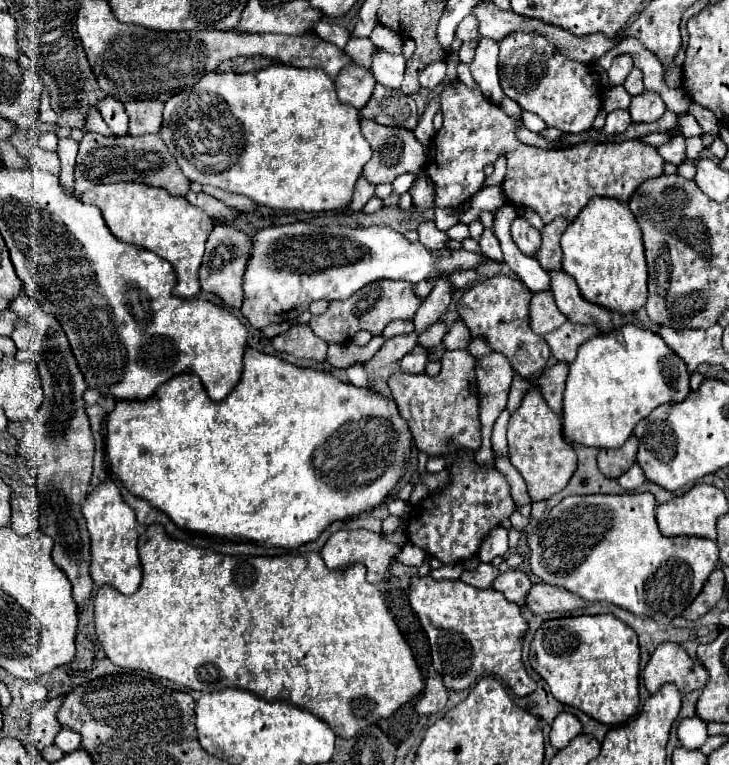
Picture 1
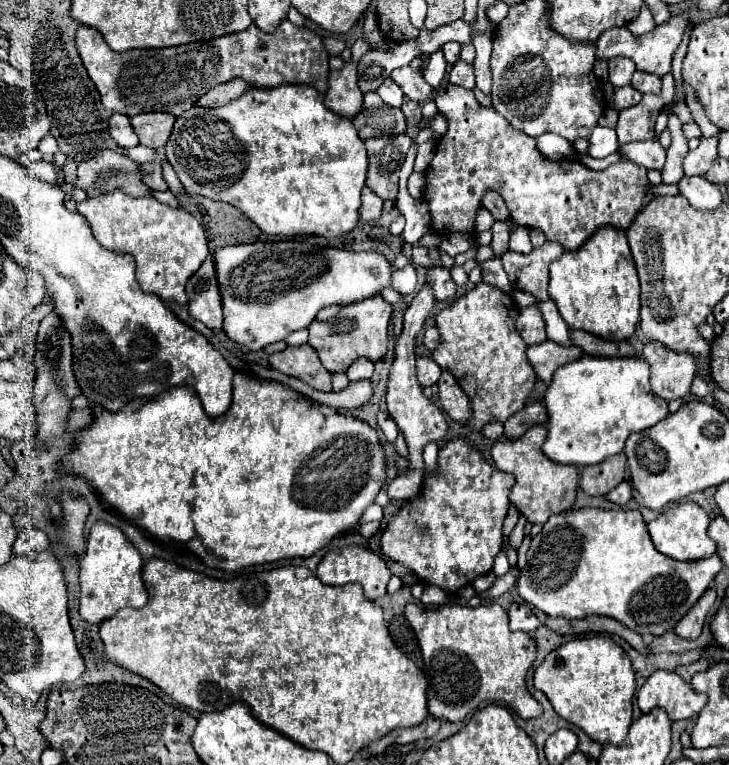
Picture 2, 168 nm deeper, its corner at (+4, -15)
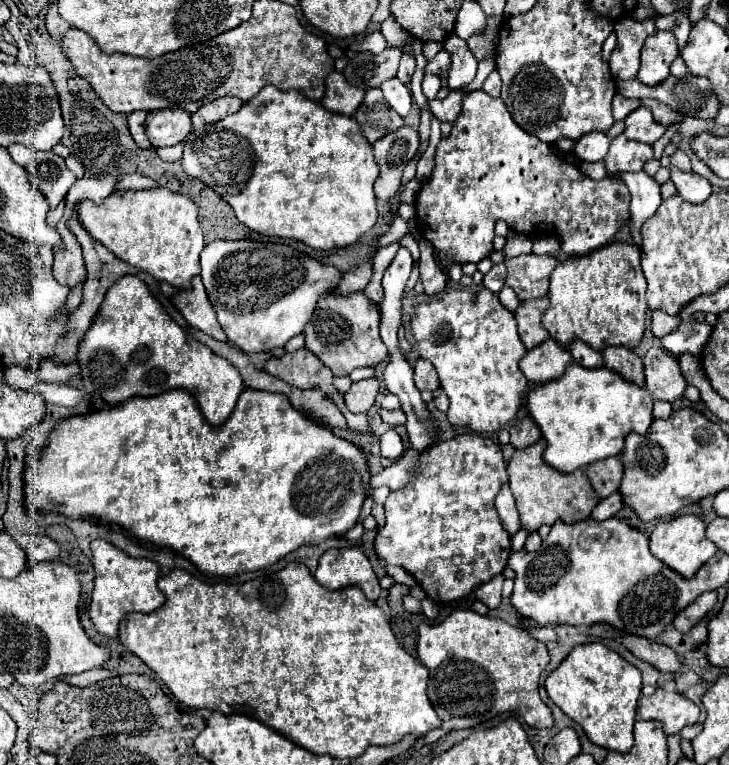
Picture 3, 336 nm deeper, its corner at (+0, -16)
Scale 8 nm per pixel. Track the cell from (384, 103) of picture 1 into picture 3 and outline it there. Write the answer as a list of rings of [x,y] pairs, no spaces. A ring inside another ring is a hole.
[[[369,88],[365,92],[365,100],[361,102],[361,108],[355,112],[355,120],[359,122],[363,136],[371,144],[387,136],[389,132],[405,126],[403,118],[393,108],[389,108],[379,88]]]

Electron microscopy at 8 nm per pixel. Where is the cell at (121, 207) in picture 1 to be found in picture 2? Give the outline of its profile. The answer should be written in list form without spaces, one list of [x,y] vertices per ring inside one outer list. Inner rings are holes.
[[[123,191],[101,193],[77,205],[87,219],[95,239],[111,251],[131,253],[137,263],[137,279],[145,293],[153,293],[165,303],[187,303],[185,283],[209,255],[205,231],[183,207],[169,207],[153,197],[131,197]]]

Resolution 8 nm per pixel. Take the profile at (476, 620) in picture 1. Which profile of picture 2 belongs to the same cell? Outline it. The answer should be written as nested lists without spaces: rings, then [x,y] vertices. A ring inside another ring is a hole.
[[[417,605],[405,607],[405,617],[413,632],[423,655],[425,677],[427,677],[427,701],[429,713],[437,719],[447,719],[451,723],[463,721],[471,711],[477,711],[485,703],[505,701],[521,719],[533,719],[543,713],[541,705],[527,691],[525,679],[527,673],[537,659],[537,647],[529,633],[511,631],[507,613],[495,605],[479,605],[479,607],[463,607],[463,605],[443,605],[439,609],[425,609]]]

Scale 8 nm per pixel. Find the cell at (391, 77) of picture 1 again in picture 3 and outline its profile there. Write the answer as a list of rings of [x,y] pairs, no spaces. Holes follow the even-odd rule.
[[[392,78],[381,84],[381,90],[383,90],[383,96],[389,102],[389,106],[405,118],[412,108],[412,96],[407,86],[399,79]]]

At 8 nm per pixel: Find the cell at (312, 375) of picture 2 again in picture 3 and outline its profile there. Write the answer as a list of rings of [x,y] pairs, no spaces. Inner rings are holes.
[[[301,348],[293,354],[283,354],[281,358],[269,358],[265,364],[265,370],[287,384],[293,384],[297,388],[317,388],[339,408],[343,408],[343,396],[333,386],[333,372],[325,364],[319,364],[319,358],[313,356],[307,348]]]

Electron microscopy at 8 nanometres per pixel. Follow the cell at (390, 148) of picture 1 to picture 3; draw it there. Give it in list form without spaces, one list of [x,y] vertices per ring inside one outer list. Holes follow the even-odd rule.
[[[403,126],[401,130],[391,132],[389,136],[373,144],[375,162],[381,170],[379,178],[375,180],[377,200],[389,202],[399,192],[403,168],[415,156],[417,148],[419,148],[419,134],[409,126]]]

